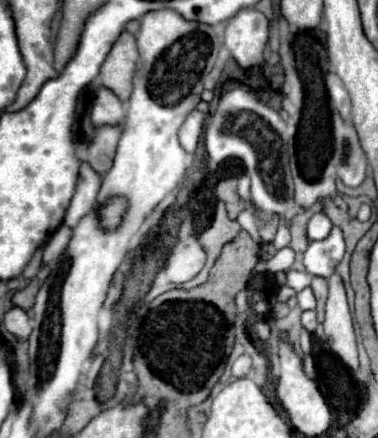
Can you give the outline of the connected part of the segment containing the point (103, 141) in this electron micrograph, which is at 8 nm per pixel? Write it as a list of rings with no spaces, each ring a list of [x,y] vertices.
[[[102,126],[102,130],[96,128],[94,140],[92,140],[90,148],[88,148],[86,162],[88,162],[98,174],[104,174],[104,172],[110,170],[110,166],[112,166],[112,162],[114,162],[118,138],[120,138],[120,128],[118,128],[118,126]]]

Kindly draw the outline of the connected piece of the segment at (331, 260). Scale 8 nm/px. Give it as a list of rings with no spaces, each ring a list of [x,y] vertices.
[[[334,226],[324,240],[310,242],[308,250],[304,252],[304,266],[306,272],[312,276],[328,278],[334,274],[336,266],[342,262],[344,256],[344,238],[340,226]]]

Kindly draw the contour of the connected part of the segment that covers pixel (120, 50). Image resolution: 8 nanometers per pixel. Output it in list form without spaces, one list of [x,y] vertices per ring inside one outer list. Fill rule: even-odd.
[[[122,32],[100,68],[100,84],[112,90],[120,100],[128,100],[132,94],[132,76],[136,60],[136,38],[128,32]]]

